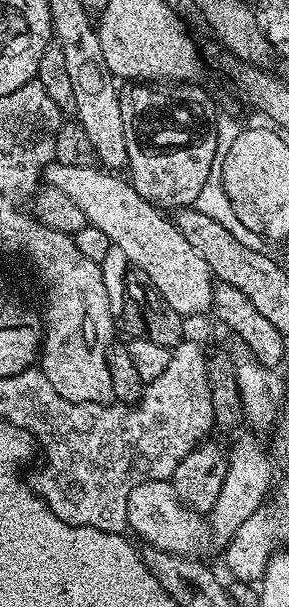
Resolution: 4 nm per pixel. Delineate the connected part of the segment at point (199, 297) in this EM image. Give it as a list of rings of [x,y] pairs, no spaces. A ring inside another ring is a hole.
[[[57,161],[49,163],[44,172],[45,186],[60,189],[60,193],[74,201],[89,226],[104,229],[111,244],[124,249],[126,260],[152,277],[152,285],[160,289],[160,297],[164,297],[176,313],[190,317],[201,311],[209,312],[214,306],[216,283],[208,265],[204,265],[204,257],[184,241],[174,222],[165,219],[159,208],[136,193],[133,183],[118,178],[122,177],[97,166],[64,165]]]

